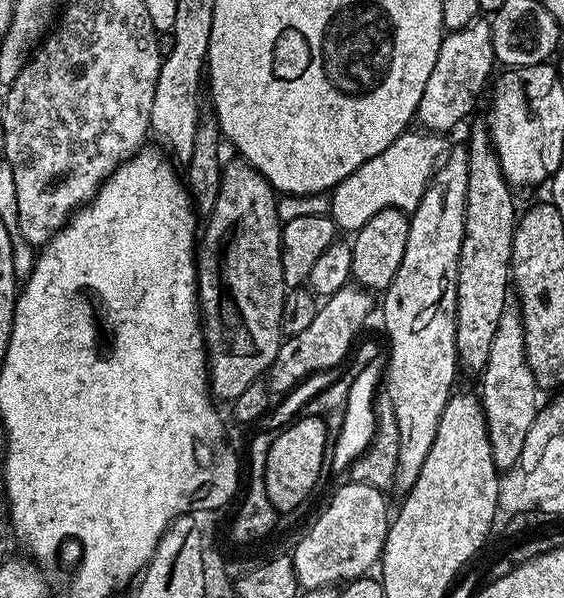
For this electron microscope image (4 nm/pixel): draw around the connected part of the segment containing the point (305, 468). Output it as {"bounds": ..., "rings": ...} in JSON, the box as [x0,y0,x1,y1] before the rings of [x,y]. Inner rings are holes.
{"bounds":[264,414,328,514],"rings":[[[302,414],[271,439],[270,448],[266,451],[264,486],[268,490],[268,502],[272,502],[279,514],[296,511],[313,494],[322,476],[322,466],[324,470],[328,460],[326,424],[323,417]]]}

